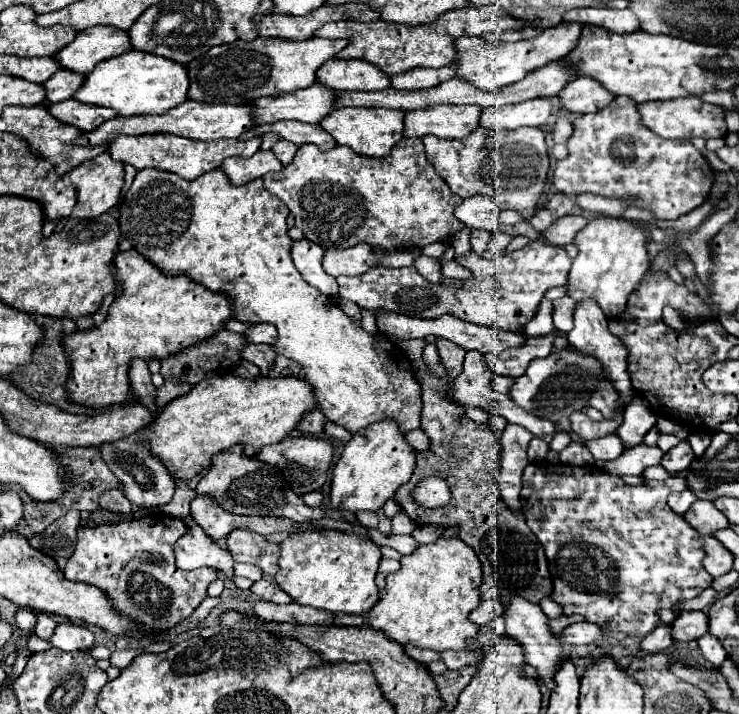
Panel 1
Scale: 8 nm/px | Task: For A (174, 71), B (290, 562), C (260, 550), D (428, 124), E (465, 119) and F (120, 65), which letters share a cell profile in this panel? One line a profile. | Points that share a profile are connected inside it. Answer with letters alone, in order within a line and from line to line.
A F
B
C
D E

